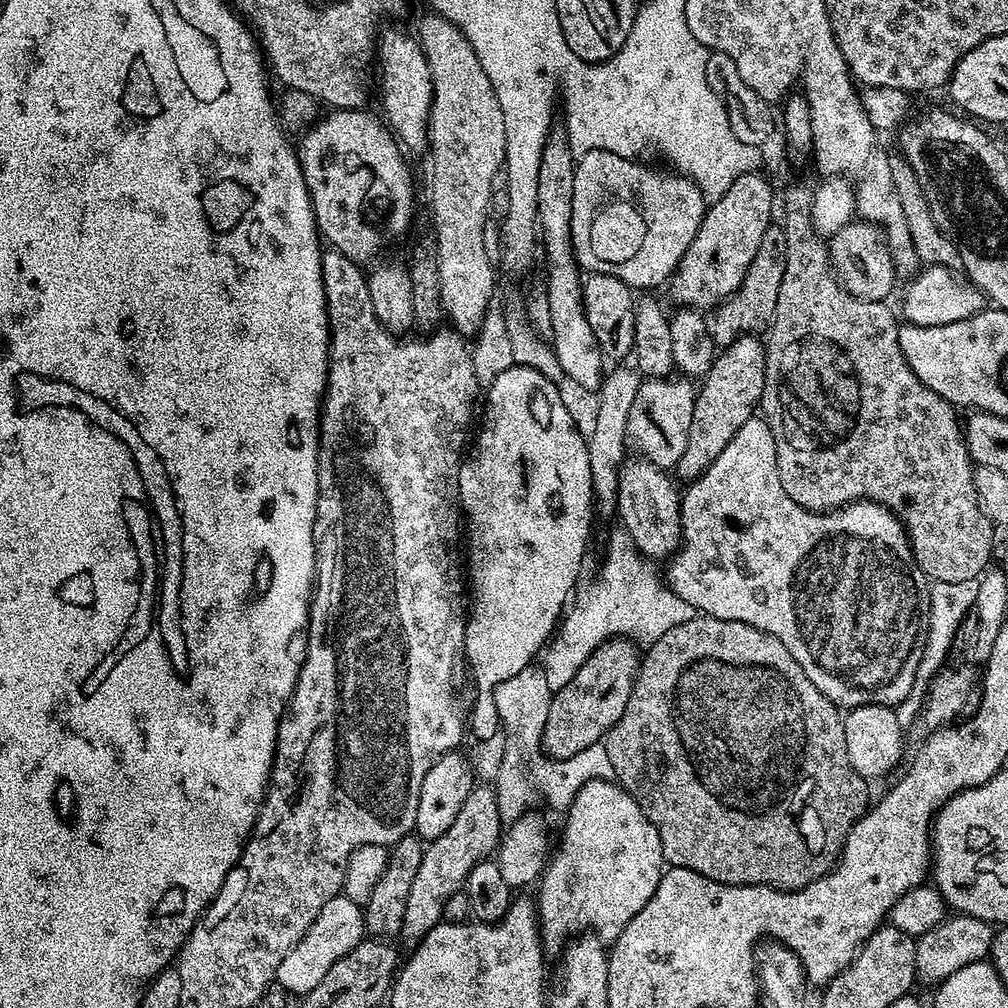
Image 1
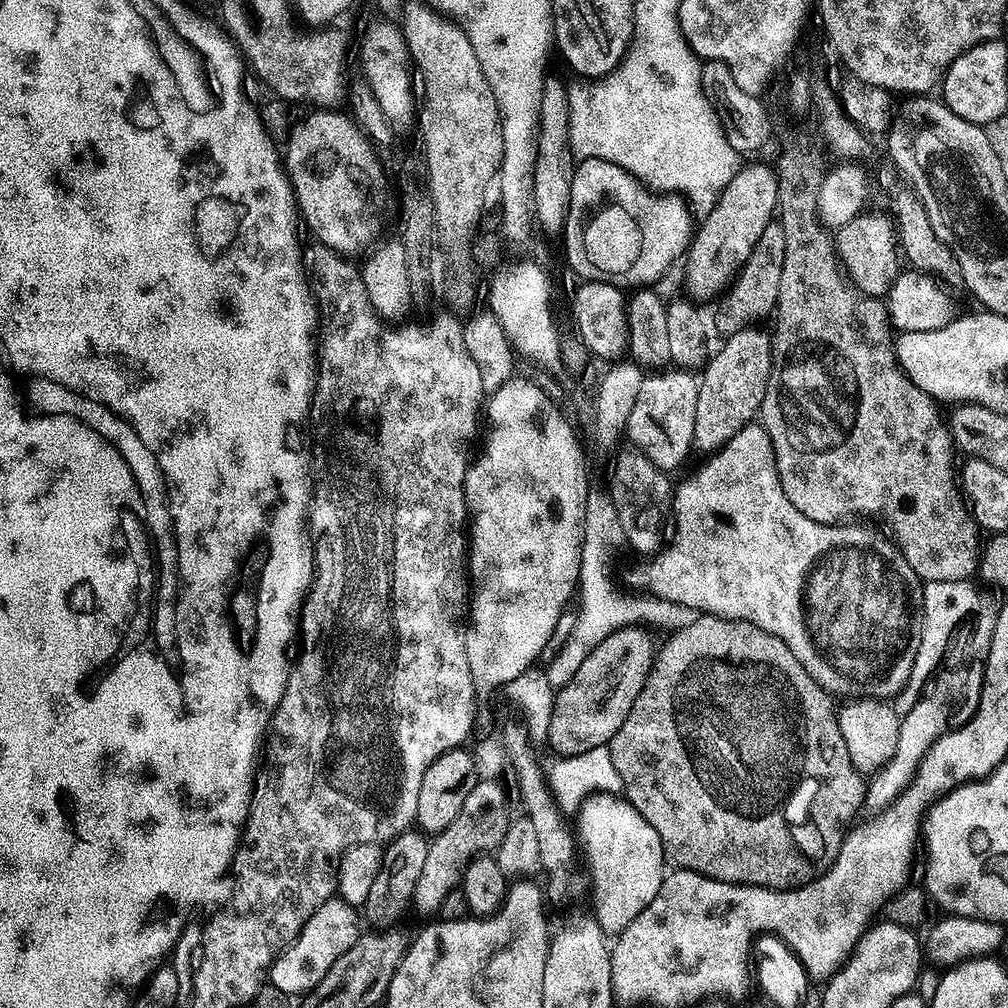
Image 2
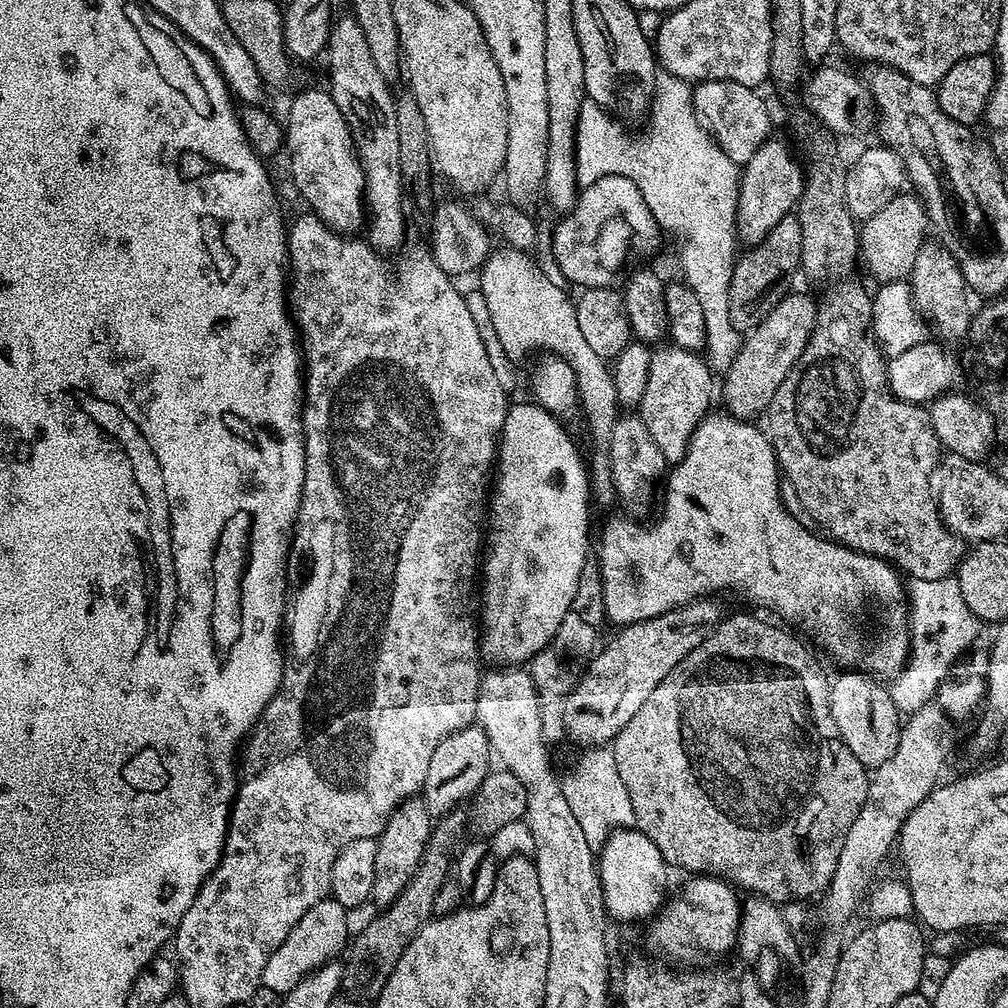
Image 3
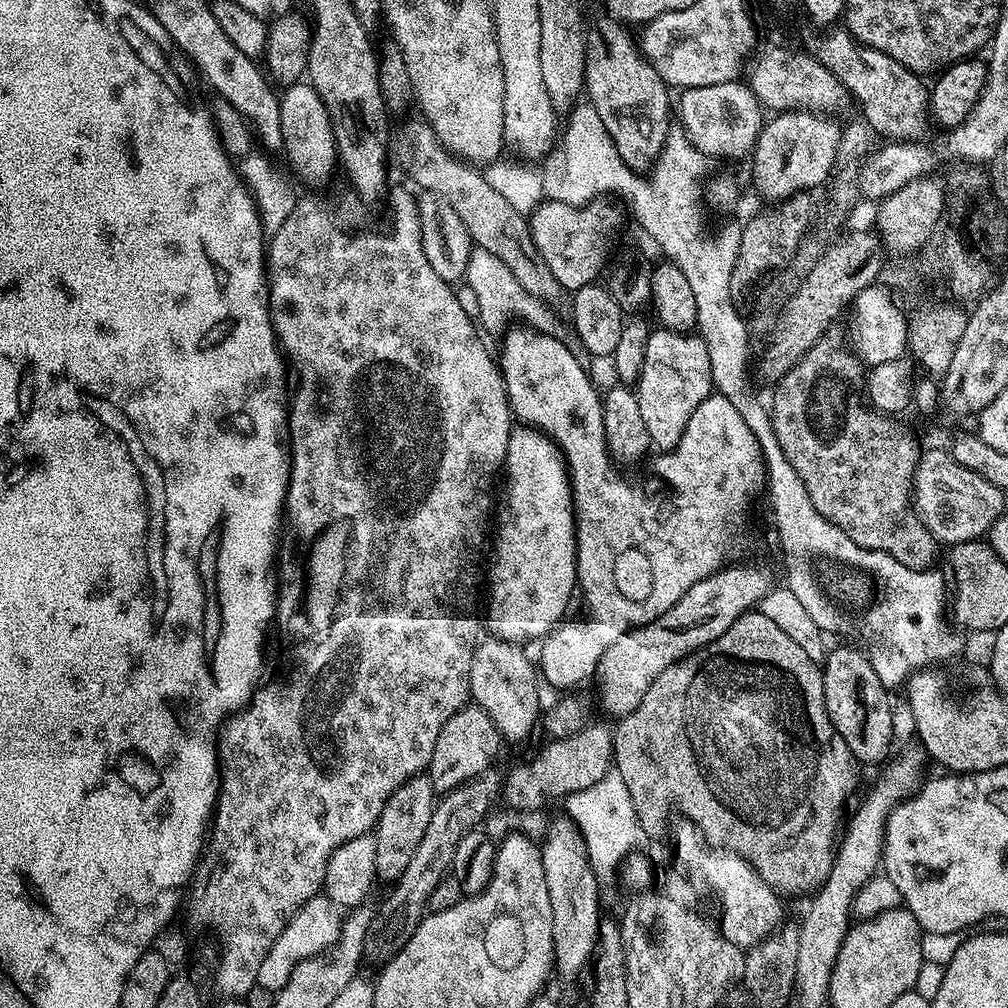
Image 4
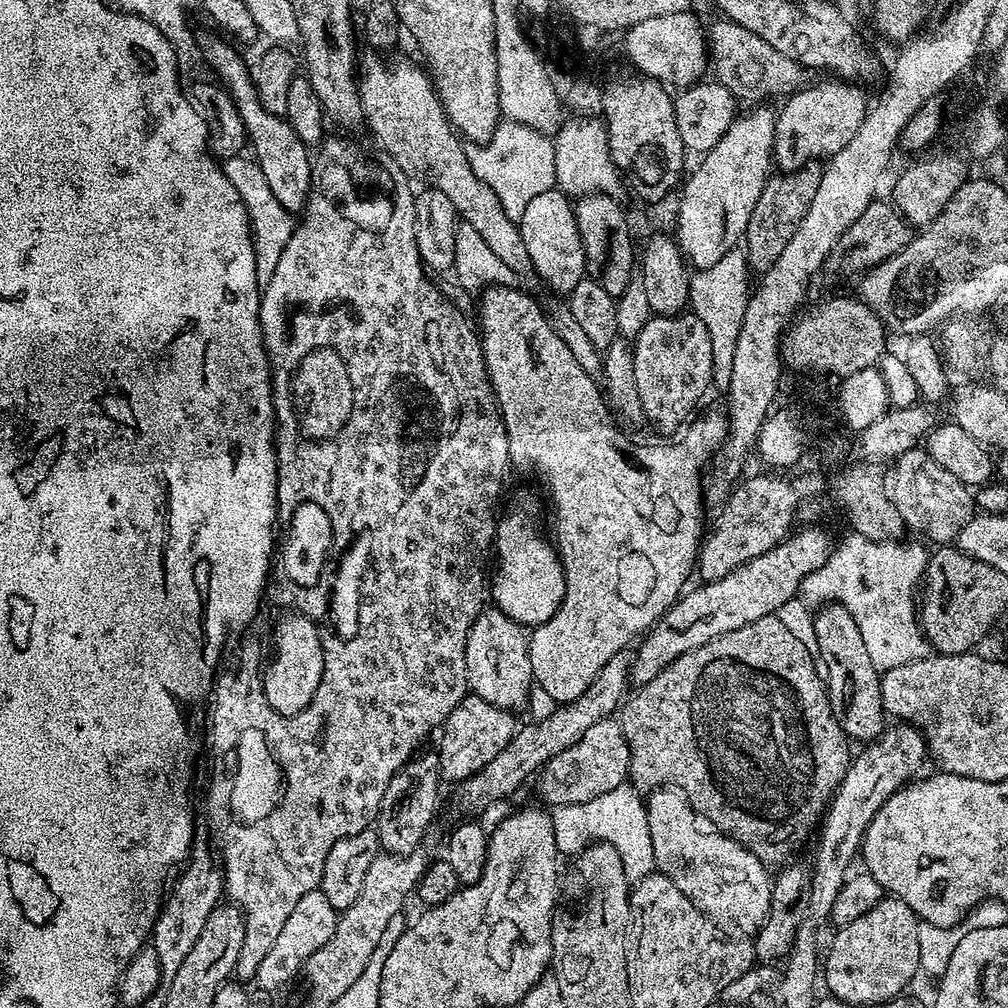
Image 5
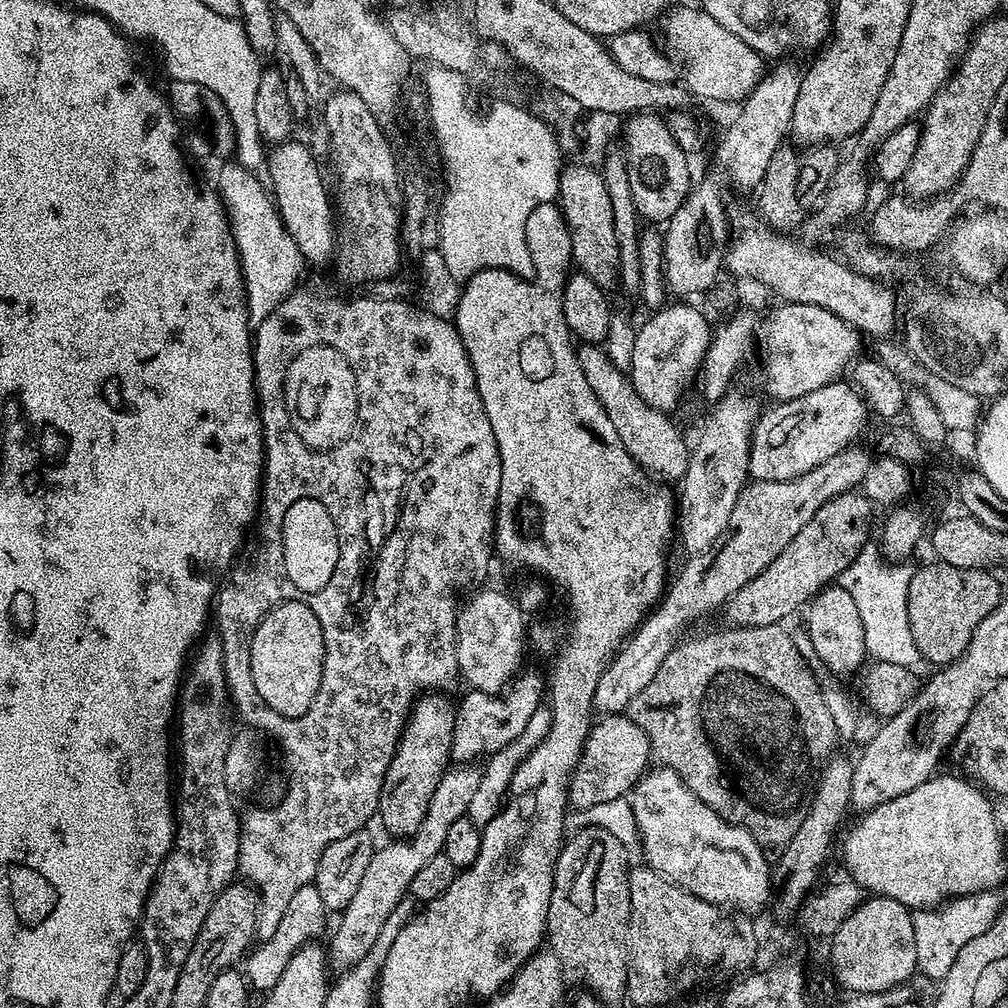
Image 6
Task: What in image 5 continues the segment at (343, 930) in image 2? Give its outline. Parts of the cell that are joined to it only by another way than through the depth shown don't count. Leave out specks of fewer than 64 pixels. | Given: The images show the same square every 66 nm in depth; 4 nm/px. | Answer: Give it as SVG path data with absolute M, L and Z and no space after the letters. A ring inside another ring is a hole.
M319 888L310 890L310 894L302 894L302 898L298 898L294 910L291 911L290 918L286 918L274 946L270 946L266 958L262 958L262 962L259 963L254 977L255 987L270 990L273 994L279 993L283 984L291 982L292 972L299 973L310 954L314 954L314 950L330 942L331 936L334 935L337 915L336 908L330 906L326 894L322 894Z

